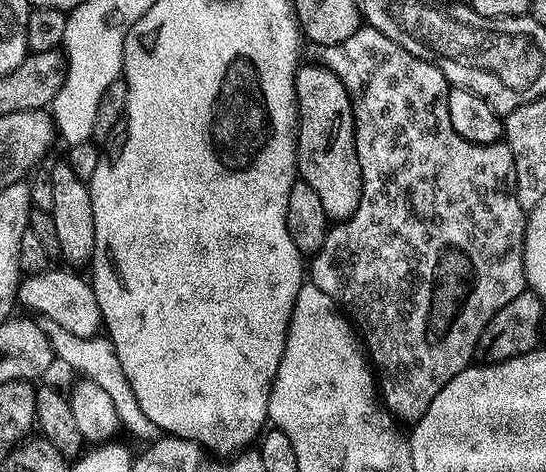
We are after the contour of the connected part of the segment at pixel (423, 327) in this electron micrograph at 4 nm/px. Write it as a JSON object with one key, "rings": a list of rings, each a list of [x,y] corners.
{"rings":[[[367,27],[358,28],[354,31],[354,35],[350,35],[350,39],[342,43],[325,45],[319,53],[319,60],[330,71],[334,71],[338,79],[342,79],[350,95],[352,118],[356,128],[358,163],[362,167],[362,195],[351,217],[347,221],[337,221],[329,228],[322,247],[311,258],[310,281],[322,291],[326,291],[330,299],[336,301],[362,334],[363,344],[379,377],[378,389],[382,394],[384,408],[396,418],[397,422],[415,423],[422,419],[422,415],[426,415],[426,407],[434,403],[434,395],[438,395],[438,391],[442,391],[442,387],[450,383],[454,375],[458,375],[473,364],[478,339],[486,323],[490,323],[490,319],[494,319],[494,315],[498,315],[498,311],[502,311],[502,307],[506,307],[510,299],[525,292],[528,276],[524,270],[524,236],[528,226],[528,213],[516,198],[514,155],[506,143],[472,145],[462,140],[458,131],[454,131],[453,125],[450,124],[448,110],[450,86],[442,71],[438,71],[438,67],[431,65],[429,61],[410,55],[410,51],[394,43],[394,39],[386,39],[382,31]]]}

